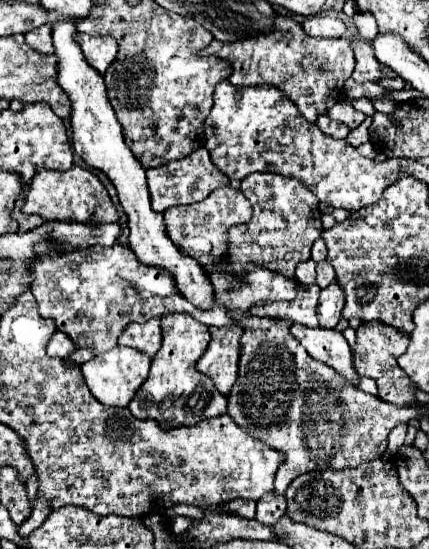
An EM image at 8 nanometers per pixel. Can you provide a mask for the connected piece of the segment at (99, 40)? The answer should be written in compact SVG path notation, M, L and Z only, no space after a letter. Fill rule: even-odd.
M76 32L74 38L76 38L78 46L82 48L86 62L94 70L104 74L118 54L116 40L112 36L88 36L88 34L82 34L82 32Z

